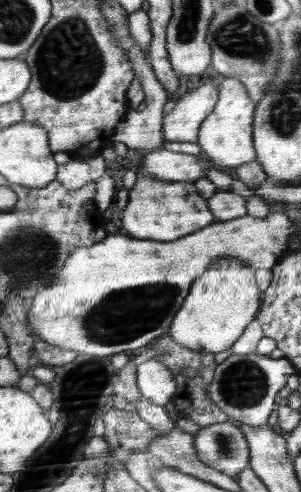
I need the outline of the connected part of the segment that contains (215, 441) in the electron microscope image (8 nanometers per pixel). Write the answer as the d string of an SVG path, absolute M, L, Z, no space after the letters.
M211 424L192 436L194 449L200 462L228 476L242 473L248 466L248 446L236 424Z

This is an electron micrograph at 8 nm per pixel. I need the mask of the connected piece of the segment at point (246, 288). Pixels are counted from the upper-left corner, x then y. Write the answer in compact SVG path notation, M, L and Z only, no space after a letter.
M220 257L191 286L168 334L180 345L196 352L222 352L243 336L244 329L255 321L261 308L254 269L238 257Z

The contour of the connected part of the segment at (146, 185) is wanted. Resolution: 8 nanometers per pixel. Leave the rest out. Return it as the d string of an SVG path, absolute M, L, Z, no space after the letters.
M137 173L135 186L129 191L129 198L122 216L122 231L134 238L172 242L190 233L202 230L212 224L212 212L209 203L196 191L190 181L160 181L147 178L147 175Z

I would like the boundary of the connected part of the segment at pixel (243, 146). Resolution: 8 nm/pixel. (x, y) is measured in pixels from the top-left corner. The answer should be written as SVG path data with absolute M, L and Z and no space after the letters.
M214 76L219 82L219 103L215 106L213 113L203 123L199 132L199 140L196 146L202 149L202 154L211 162L211 166L237 167L252 162L258 155L254 154L252 148L252 116L254 104L248 98L248 92L244 84L238 79Z

